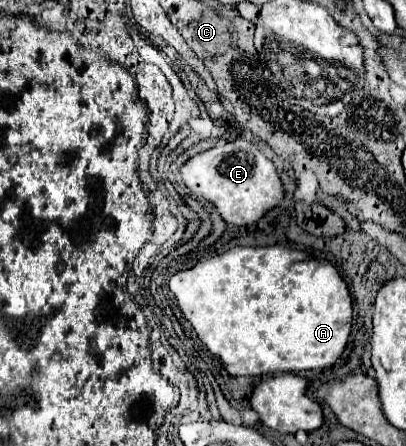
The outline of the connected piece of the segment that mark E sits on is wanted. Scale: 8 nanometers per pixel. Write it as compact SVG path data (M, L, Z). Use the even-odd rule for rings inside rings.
M234 140L228 146L196 154L180 168L180 174L192 192L210 200L220 216L234 226L256 224L284 200L284 186L274 164L248 140Z

